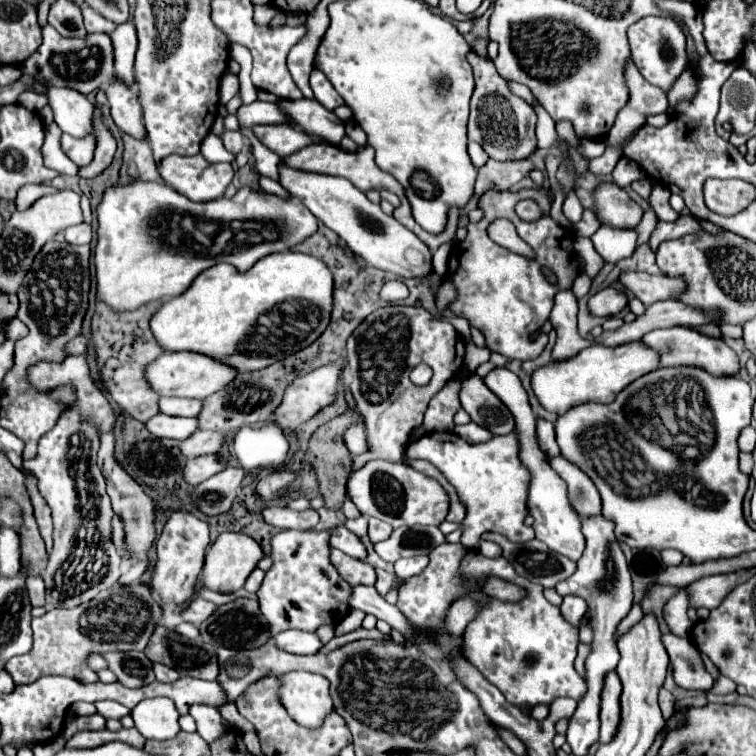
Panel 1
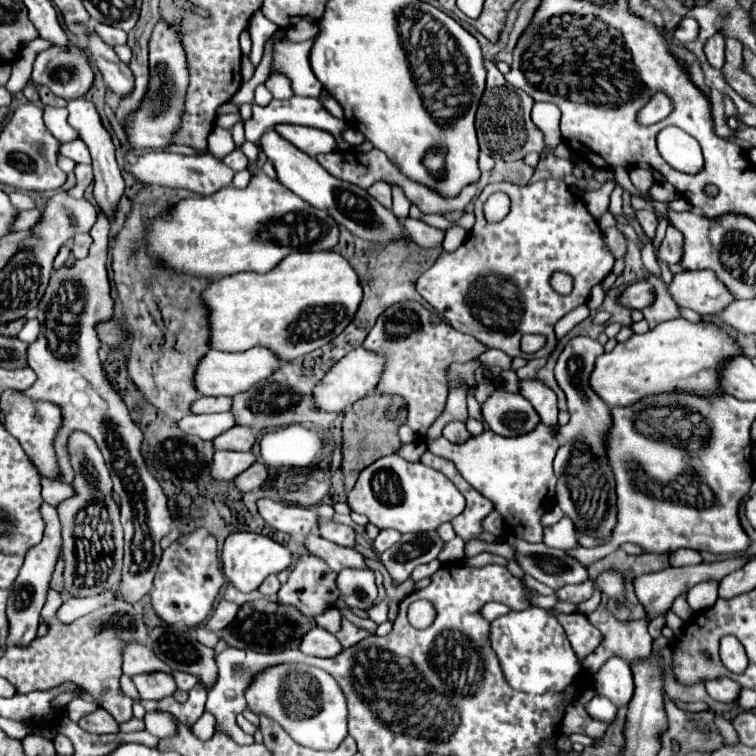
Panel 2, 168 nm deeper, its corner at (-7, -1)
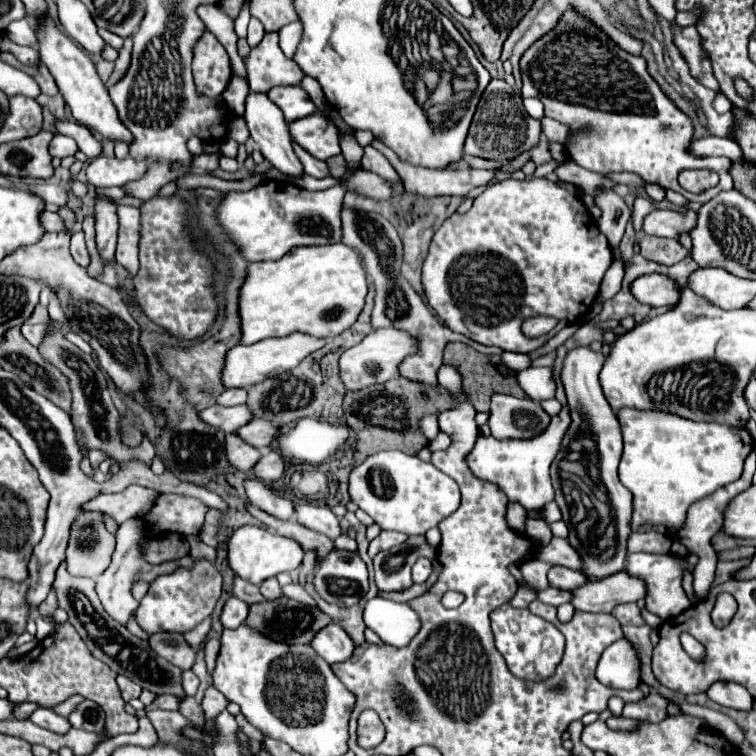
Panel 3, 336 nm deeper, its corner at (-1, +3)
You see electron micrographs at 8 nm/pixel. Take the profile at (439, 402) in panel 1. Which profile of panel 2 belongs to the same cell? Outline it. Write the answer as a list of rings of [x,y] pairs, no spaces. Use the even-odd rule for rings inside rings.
[[[451,421],[451,423],[447,423],[447,425],[443,427],[443,437],[449,439],[449,441],[453,441],[453,443],[461,443],[461,441],[467,441],[467,439],[471,437],[471,433],[467,431],[465,423],[461,423],[461,421]]]

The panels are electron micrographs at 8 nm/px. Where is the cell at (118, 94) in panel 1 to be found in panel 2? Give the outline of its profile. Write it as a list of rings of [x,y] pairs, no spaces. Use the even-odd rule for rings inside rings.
[[[91,31],[87,37],[87,53],[91,57],[91,63],[101,71],[107,87],[115,91],[117,95],[127,95],[133,89],[133,73],[131,69],[115,55],[113,47],[105,45],[101,37]]]

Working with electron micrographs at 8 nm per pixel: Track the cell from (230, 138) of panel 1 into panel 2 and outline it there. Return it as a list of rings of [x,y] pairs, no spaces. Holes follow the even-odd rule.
[[[233,151],[229,155],[225,155],[221,159],[227,167],[231,167],[233,171],[241,171],[241,169],[247,169],[247,157],[243,155],[243,151]]]

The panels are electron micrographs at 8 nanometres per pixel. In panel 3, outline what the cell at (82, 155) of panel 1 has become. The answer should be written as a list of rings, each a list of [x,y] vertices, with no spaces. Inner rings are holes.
[[[55,135],[53,141],[51,141],[51,145],[49,145],[49,151],[51,151],[53,157],[63,159],[67,155],[75,155],[79,151],[79,147],[77,147],[75,139],[65,137],[65,135]]]

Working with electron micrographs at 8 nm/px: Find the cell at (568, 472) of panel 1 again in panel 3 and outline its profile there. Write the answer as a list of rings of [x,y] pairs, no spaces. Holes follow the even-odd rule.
[[[575,347],[567,353],[561,381],[567,393],[571,425],[551,465],[555,501],[563,513],[565,525],[569,527],[569,543],[583,557],[583,571],[587,577],[607,577],[623,571],[627,537],[631,533],[629,519],[633,497],[617,479],[617,465],[623,449],[621,429],[597,379],[603,361],[603,353],[593,351],[591,347]]]

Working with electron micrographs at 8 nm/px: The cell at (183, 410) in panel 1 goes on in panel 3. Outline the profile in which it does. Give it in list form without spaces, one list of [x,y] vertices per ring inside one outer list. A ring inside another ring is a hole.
[[[225,389],[217,395],[217,405],[241,405],[247,399],[245,389]]]

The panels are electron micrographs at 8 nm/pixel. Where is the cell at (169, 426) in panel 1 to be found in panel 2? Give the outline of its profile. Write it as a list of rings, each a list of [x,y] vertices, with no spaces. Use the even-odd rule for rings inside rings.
[[[211,413],[211,415],[187,415],[179,421],[179,429],[197,435],[201,439],[215,439],[217,435],[229,431],[237,423],[233,421],[233,413]]]

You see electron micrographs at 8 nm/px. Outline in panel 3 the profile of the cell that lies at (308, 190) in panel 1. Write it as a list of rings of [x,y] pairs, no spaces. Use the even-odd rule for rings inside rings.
[[[251,91],[247,95],[247,105],[245,105],[245,119],[247,119],[247,127],[251,131],[253,141],[259,145],[263,157],[277,169],[281,171],[287,179],[295,181],[299,177],[303,177],[303,165],[297,159],[293,145],[291,145],[291,135],[287,133],[287,123],[283,119],[283,113],[277,109],[277,105],[265,95],[265,93],[255,93]]]

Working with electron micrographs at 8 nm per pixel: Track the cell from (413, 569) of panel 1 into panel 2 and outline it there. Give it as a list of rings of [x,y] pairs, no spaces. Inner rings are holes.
[[[435,559],[435,561],[431,561],[431,563],[419,565],[419,567],[413,571],[411,579],[413,579],[413,581],[421,581],[421,579],[425,579],[425,577],[431,577],[439,567],[441,567],[441,563],[439,563],[437,559]]]

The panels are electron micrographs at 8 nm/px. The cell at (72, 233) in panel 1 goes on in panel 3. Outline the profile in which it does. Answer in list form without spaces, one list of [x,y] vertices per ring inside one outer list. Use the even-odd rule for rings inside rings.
[[[75,233],[71,235],[71,255],[73,259],[81,265],[81,267],[87,267],[87,261],[89,261],[89,253],[87,253],[87,247],[85,247],[85,239],[83,239],[83,233]]]

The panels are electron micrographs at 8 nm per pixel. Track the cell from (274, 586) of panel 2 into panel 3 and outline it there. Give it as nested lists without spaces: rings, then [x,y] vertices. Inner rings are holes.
[[[275,577],[265,579],[259,587],[261,587],[261,593],[265,595],[265,599],[275,599],[275,597],[281,597],[281,587],[279,587],[279,583],[277,583],[277,579],[275,579]]]

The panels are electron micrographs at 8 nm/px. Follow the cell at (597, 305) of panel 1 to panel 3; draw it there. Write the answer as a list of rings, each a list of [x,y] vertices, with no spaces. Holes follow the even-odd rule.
[[[643,275],[631,283],[631,295],[651,307],[671,307],[679,301],[679,287],[665,275]]]

